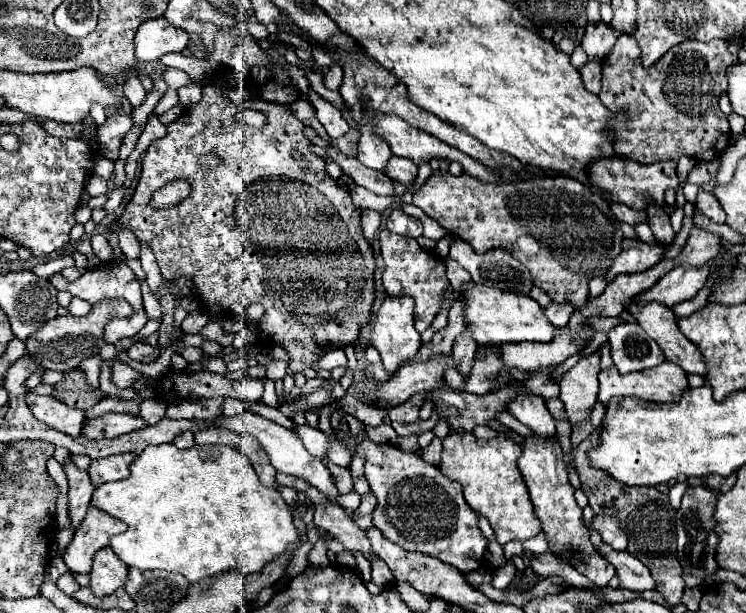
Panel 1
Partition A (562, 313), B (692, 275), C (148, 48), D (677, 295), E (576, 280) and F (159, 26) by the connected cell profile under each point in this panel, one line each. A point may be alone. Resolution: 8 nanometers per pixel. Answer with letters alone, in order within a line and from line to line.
A
B D
C F
E

